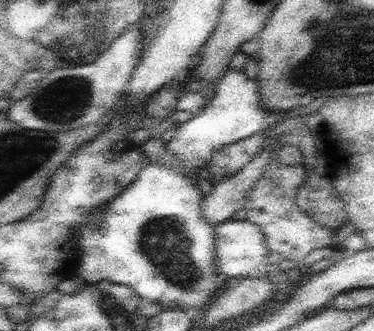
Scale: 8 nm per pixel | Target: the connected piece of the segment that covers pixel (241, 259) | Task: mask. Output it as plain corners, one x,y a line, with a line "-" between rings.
248,220
223,222
215,228
214,242
217,251
216,274
221,279
222,287
231,284
235,280
248,277
252,271
256,271
262,261
269,257
270,253
266,242
264,242
264,234
262,234
260,226
256,226

